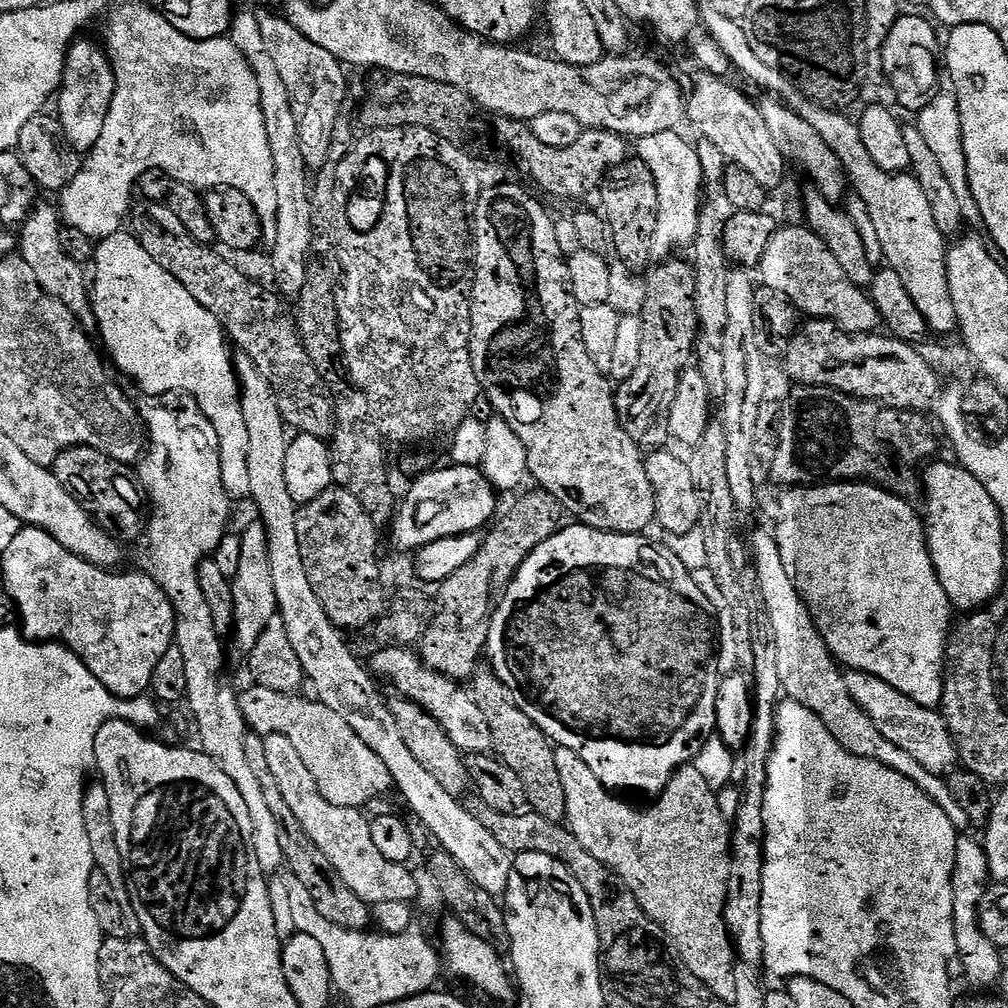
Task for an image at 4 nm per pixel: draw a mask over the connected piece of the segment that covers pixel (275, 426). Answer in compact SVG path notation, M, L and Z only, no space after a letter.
M237 351L234 356L237 378L240 381L240 400L242 412L245 414L246 430L249 434L249 482L252 491L251 503L256 503L260 511L259 523L264 525L268 531L268 549L270 550L270 574L274 578L274 598L278 615L286 624L287 633L290 634L291 645L298 654L302 664L302 670L307 683L316 687L315 695L321 704L325 704L339 715L354 730L358 736L386 764L386 769L392 775L395 791L404 795L411 810L417 818L428 827L427 833L440 842L439 846L445 853L452 855L470 878L482 886L492 896L503 897L510 882L513 857L498 842L498 838L486 826L482 826L480 816L477 813L467 812L461 801L446 792L445 787L434 778L430 771L419 764L418 759L410 752L406 742L403 741L402 733L398 730L398 724L394 720L394 714L389 708L389 701L380 697L376 689L377 681L373 673L367 667L360 665L358 657L352 653L350 645L344 641L345 633L332 624L327 616L327 610L318 600L318 594L314 594L314 588L310 586L307 578L306 566L303 565L302 553L298 544L298 532L295 530L298 505L294 498L290 498L290 490L286 490L286 450L290 439L289 429L286 427L282 411L278 406L278 398L270 386L270 382L262 374L262 370L256 368L256 363L250 359L244 351Z

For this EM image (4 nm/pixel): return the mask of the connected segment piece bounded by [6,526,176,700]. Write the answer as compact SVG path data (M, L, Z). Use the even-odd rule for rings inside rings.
M21 527L19 534L10 543L6 555L8 561L8 581L6 587L12 598L18 620L24 623L22 632L33 642L59 642L71 648L84 664L115 696L132 700L145 695L151 689L154 670L162 662L162 654L173 647L176 634L176 612L170 598L160 589L147 571L122 572L100 568L75 556L61 543L40 528Z

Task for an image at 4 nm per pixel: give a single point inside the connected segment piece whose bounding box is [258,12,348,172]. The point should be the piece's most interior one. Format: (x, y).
(316, 82)

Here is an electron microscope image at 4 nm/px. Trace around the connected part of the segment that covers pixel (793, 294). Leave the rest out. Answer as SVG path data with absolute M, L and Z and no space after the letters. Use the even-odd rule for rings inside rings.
M807 226L781 227L770 241L758 268L760 272L764 271L763 283L767 287L789 296L801 313L809 317L835 321L849 333L875 333L882 324L882 315L873 297L849 276L848 269L838 262L838 258L824 245L823 240Z

